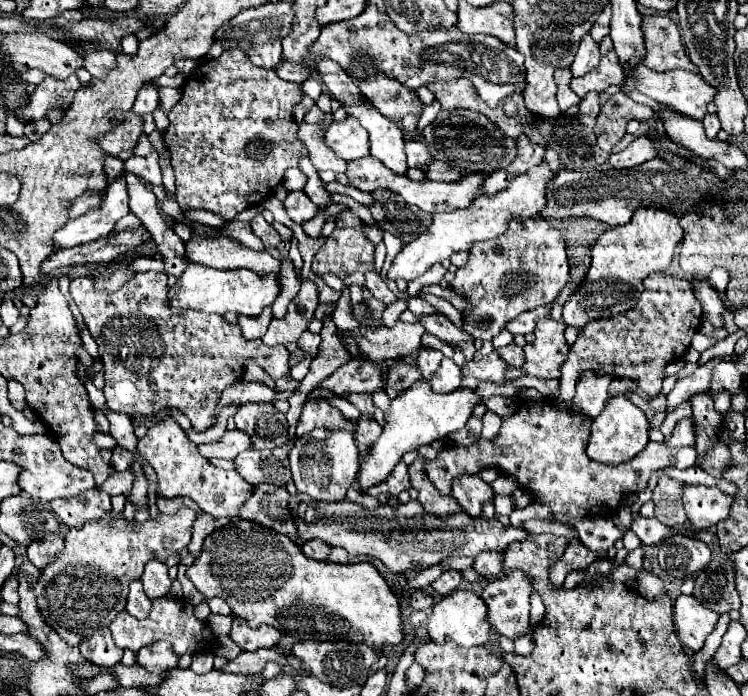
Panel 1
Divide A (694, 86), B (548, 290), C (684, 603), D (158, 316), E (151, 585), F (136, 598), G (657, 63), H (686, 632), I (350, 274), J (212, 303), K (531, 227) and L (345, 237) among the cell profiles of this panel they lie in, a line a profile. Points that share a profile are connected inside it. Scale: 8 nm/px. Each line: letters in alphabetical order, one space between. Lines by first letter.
A
B K
C H
D
E
F
G
I L
J

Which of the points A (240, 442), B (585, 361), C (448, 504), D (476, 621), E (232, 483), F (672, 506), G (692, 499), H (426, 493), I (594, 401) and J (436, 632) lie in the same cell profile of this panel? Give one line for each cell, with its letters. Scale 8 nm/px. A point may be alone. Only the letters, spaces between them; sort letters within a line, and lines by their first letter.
A
B
C H
D J
E
F
G
I

